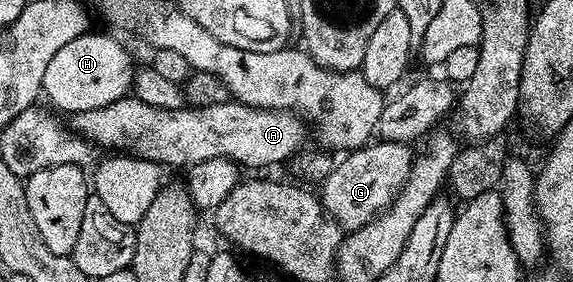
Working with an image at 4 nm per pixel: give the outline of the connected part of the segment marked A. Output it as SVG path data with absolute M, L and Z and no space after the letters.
M126 97L103 109L76 112L72 119L73 130L90 143L128 149L166 168L188 169L213 157L232 159L245 169L269 167L272 163L285 165L306 146L307 124L300 115L289 109L249 107L236 101L168 111L147 105L142 99Z

